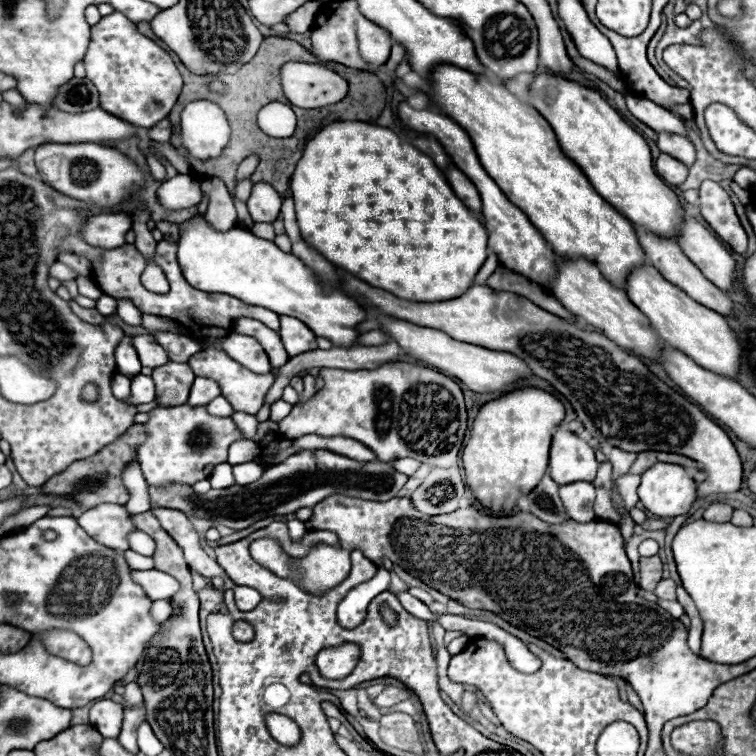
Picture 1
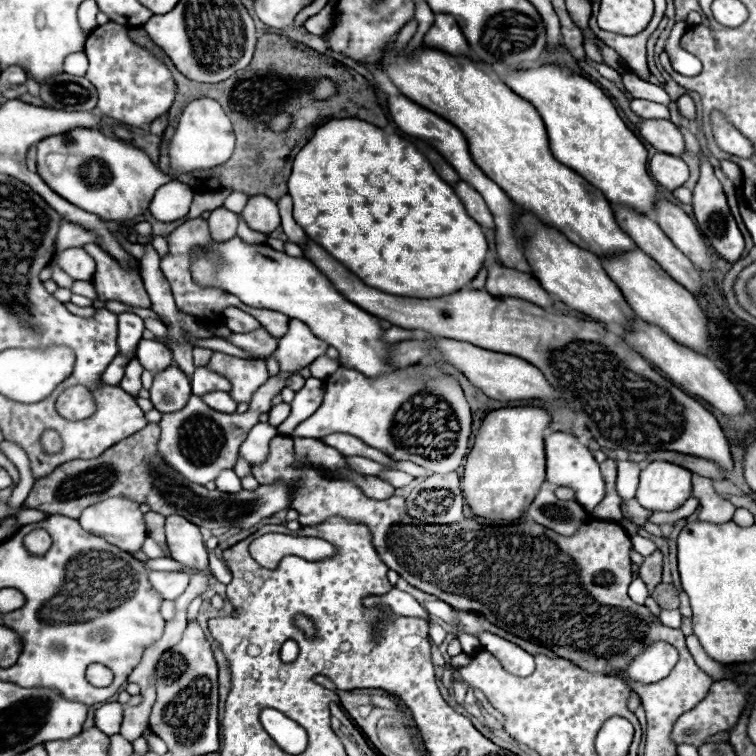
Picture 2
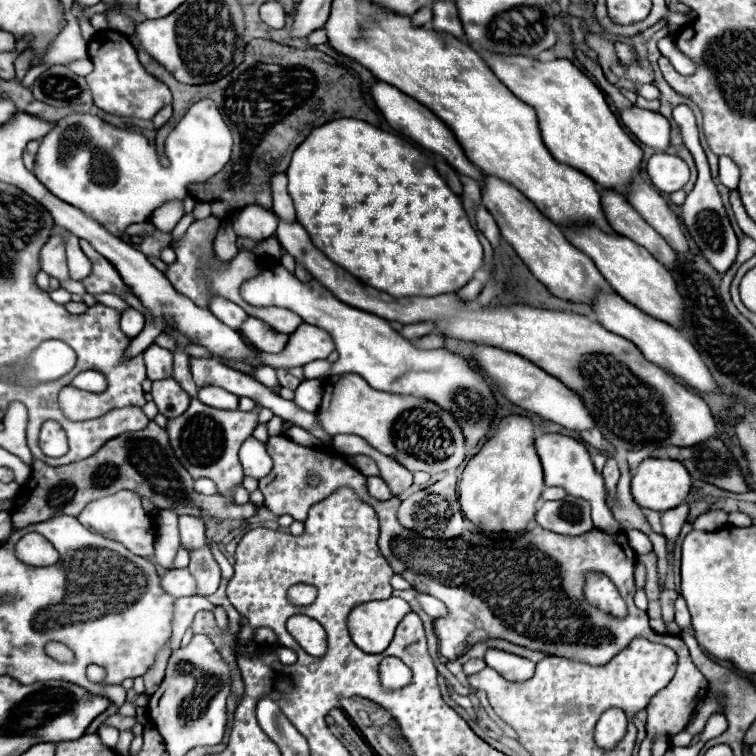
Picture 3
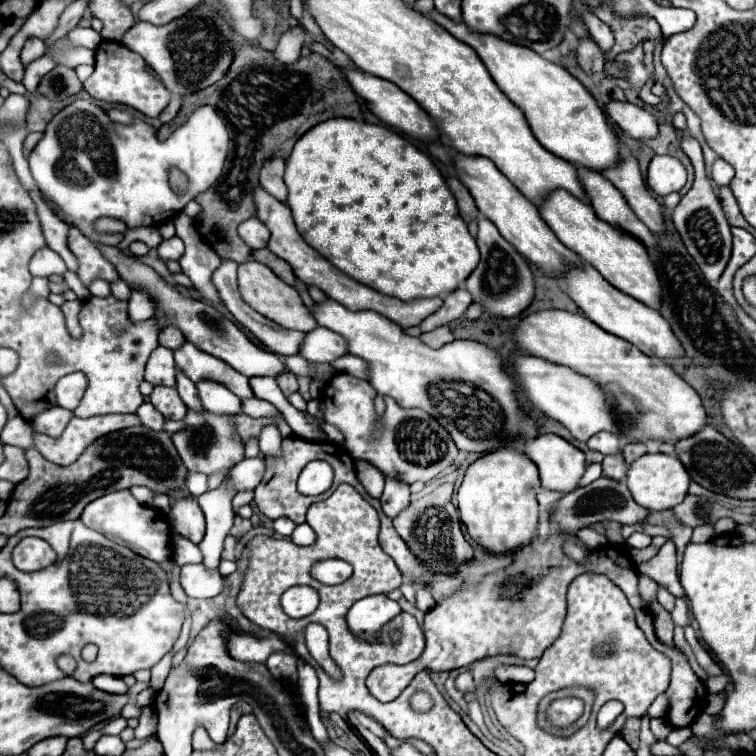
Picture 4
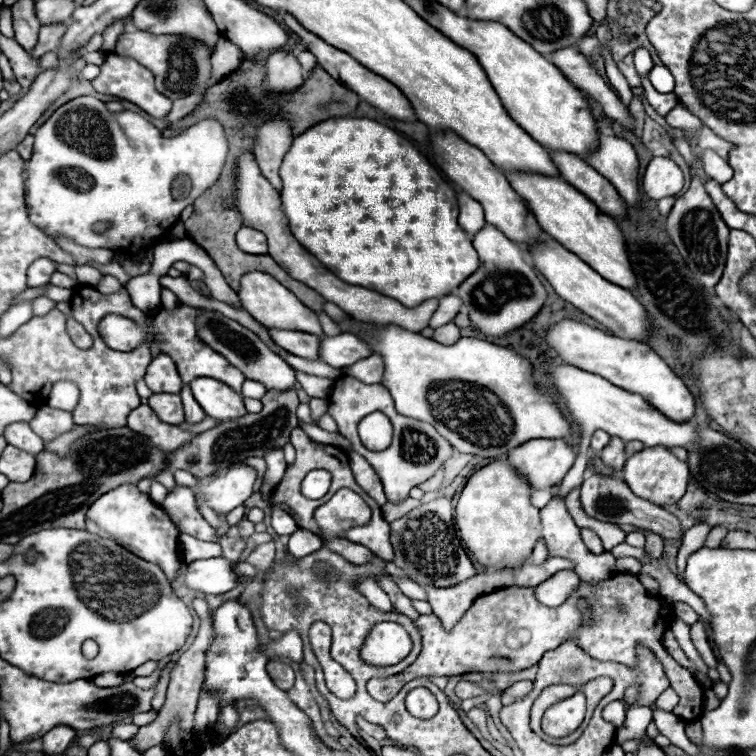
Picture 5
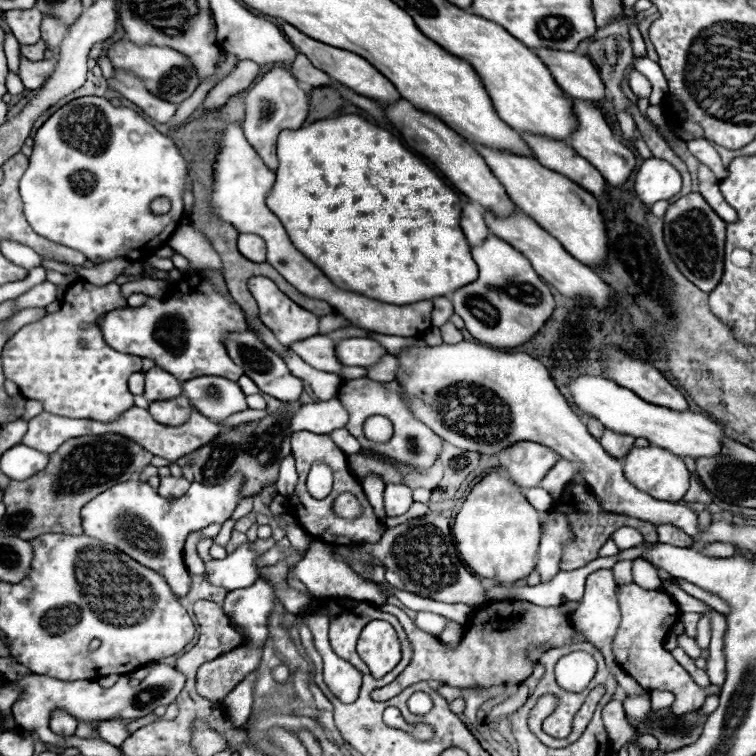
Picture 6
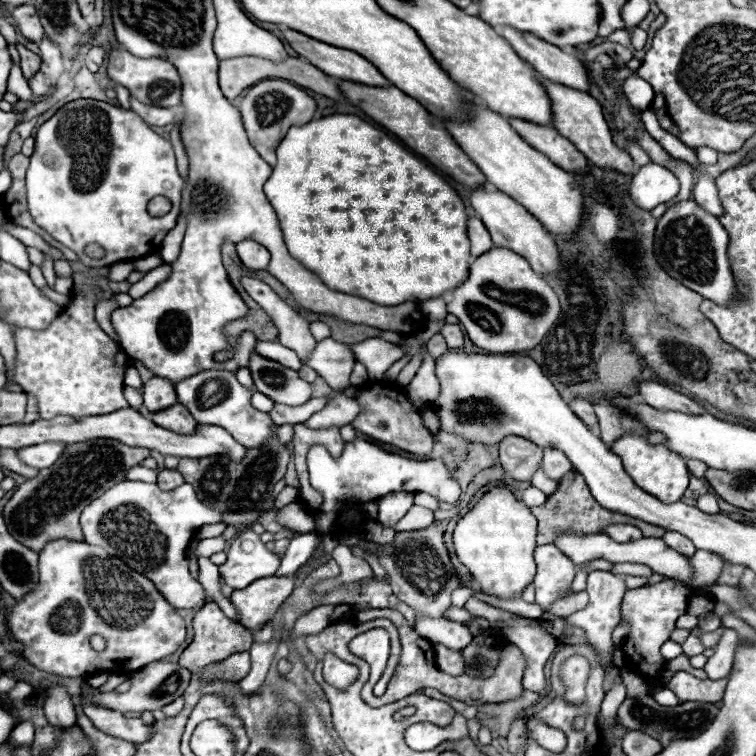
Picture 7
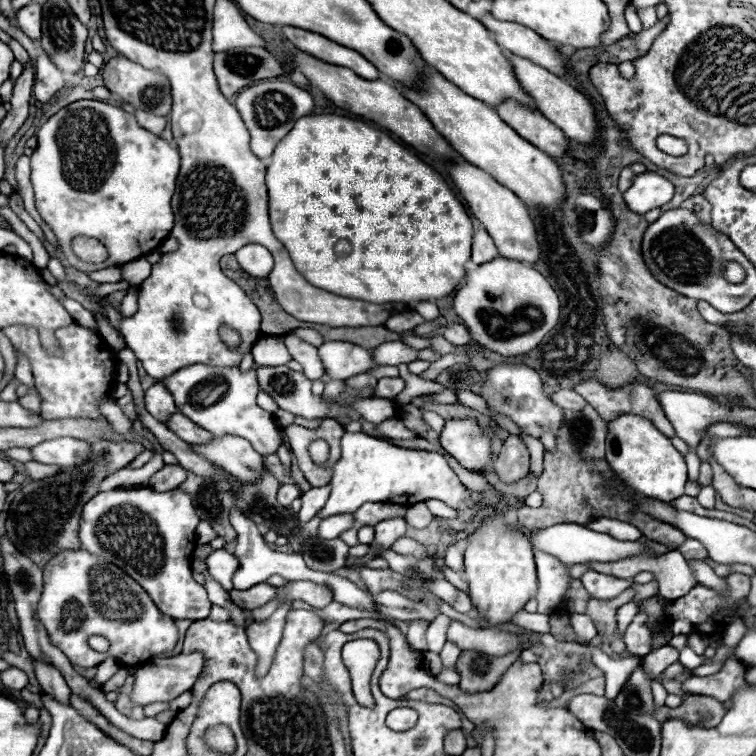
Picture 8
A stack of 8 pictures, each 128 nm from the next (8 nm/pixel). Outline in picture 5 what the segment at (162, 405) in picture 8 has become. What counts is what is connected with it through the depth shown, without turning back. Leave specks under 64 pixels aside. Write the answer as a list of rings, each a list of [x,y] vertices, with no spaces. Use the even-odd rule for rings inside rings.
[[[158,354],[156,360],[152,360],[152,364],[148,366],[148,372],[144,376],[148,388],[156,394],[166,392],[166,394],[178,394],[182,390],[182,380],[176,372],[174,362],[166,356],[166,354]]]

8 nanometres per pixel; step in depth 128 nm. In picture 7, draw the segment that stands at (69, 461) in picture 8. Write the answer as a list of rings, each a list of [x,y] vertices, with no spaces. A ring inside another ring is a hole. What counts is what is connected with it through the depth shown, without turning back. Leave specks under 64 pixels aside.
[[[44,442],[44,444],[36,444],[36,446],[26,446],[18,450],[18,456],[24,464],[34,466],[34,468],[48,468],[56,462],[56,458],[60,458],[60,454],[64,454],[64,450],[68,448],[66,442]]]

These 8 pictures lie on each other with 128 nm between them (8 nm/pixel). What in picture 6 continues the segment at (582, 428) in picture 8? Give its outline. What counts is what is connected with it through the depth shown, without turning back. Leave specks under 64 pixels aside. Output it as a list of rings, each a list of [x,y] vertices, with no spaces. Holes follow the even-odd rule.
[[[570,482],[564,488],[564,492],[562,492],[562,496],[560,496],[558,504],[556,504],[556,510],[560,510],[560,512],[566,514],[568,526],[572,530],[572,542],[564,544],[564,554],[562,554],[560,570],[576,570],[576,568],[586,566],[594,558],[598,558],[598,550],[606,544],[606,540],[612,536],[612,532],[618,530],[618,528],[622,528],[622,526],[632,526],[632,528],[640,530],[646,542],[658,542],[658,534],[656,534],[656,526],[654,524],[642,522],[642,520],[636,520],[636,518],[630,518],[630,516],[616,516],[612,512],[604,512],[598,506],[594,494],[590,492],[590,488],[586,484],[574,484],[574,482]]]

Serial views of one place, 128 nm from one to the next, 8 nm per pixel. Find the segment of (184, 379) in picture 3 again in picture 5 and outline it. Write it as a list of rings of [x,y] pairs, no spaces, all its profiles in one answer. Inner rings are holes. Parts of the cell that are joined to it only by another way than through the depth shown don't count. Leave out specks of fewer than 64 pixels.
[[[184,384],[184,388],[182,388],[180,396],[182,396],[182,400],[184,400],[186,422],[188,422],[188,424],[198,424],[200,420],[204,420],[204,418],[206,418],[204,410],[202,410],[202,408],[200,408],[200,404],[194,400],[194,396],[192,396],[192,392],[190,392],[190,386],[188,386],[188,384]]]

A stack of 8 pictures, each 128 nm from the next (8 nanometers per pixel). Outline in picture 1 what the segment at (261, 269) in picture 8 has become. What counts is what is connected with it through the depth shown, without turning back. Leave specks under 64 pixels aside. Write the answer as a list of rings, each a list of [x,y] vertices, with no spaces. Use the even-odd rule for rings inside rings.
[[[254,184],[248,198],[248,212],[254,222],[274,222],[280,214],[282,198],[270,184]]]

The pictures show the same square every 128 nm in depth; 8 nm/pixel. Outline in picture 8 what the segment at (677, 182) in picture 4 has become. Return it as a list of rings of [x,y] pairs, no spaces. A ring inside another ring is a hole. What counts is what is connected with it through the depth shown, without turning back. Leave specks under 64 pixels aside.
[[[644,172],[634,178],[634,184],[622,194],[626,206],[634,214],[646,214],[648,210],[660,208],[674,196],[674,186],[664,176]]]

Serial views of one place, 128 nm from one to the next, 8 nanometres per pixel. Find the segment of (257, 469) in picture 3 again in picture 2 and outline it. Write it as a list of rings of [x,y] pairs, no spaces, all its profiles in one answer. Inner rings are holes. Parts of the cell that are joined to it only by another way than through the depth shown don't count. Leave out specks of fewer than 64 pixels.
[[[258,422],[258,424],[250,430],[248,438],[242,442],[242,446],[240,446],[240,456],[242,456],[246,462],[250,462],[252,466],[264,462],[264,458],[268,458],[268,442],[270,442],[274,436],[278,436],[278,430],[276,430],[276,428],[272,428],[270,424]]]

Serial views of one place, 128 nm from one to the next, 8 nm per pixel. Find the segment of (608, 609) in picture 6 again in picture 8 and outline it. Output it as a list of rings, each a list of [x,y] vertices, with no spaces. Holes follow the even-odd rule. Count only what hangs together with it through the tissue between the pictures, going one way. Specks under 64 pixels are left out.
[[[588,570],[586,574],[582,574],[580,580],[582,580],[584,588],[588,590],[588,594],[592,594],[592,598],[598,598],[598,600],[616,598],[618,594],[622,594],[626,588],[632,586],[630,580],[612,578],[606,574],[596,574],[594,570]]]

